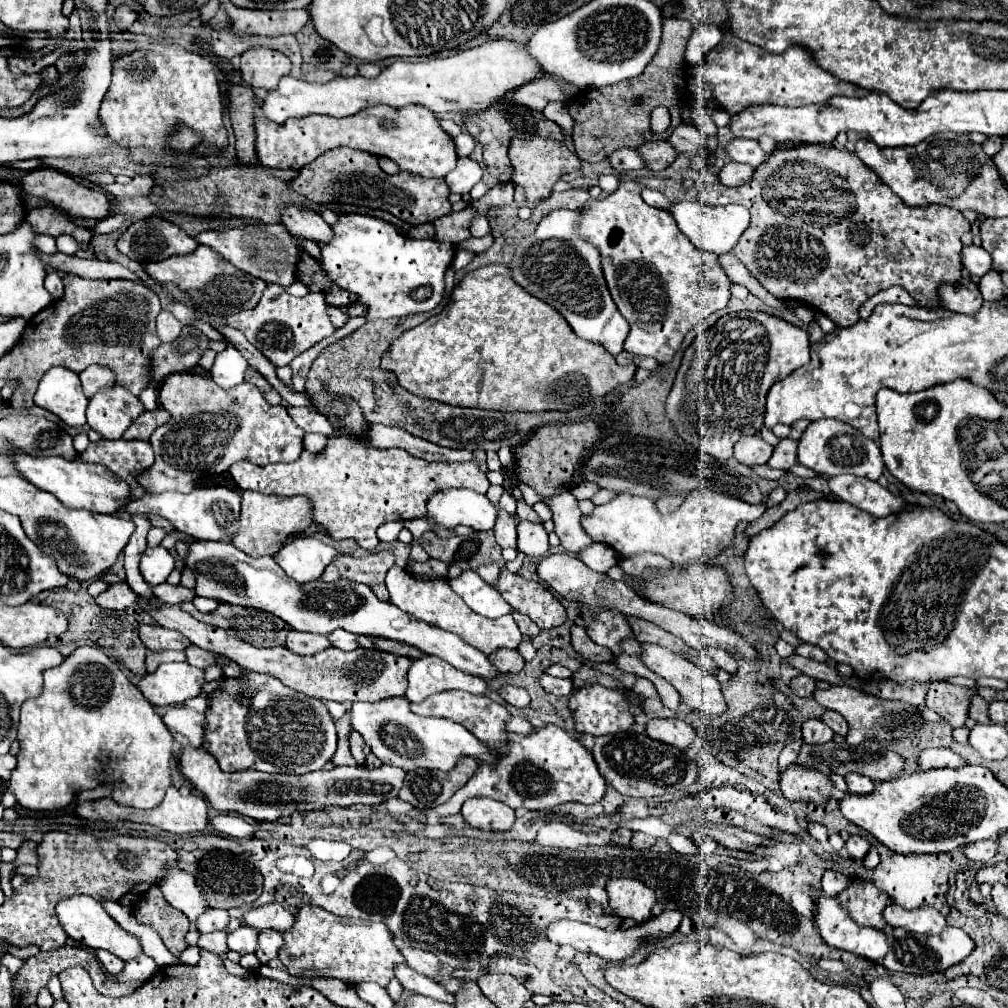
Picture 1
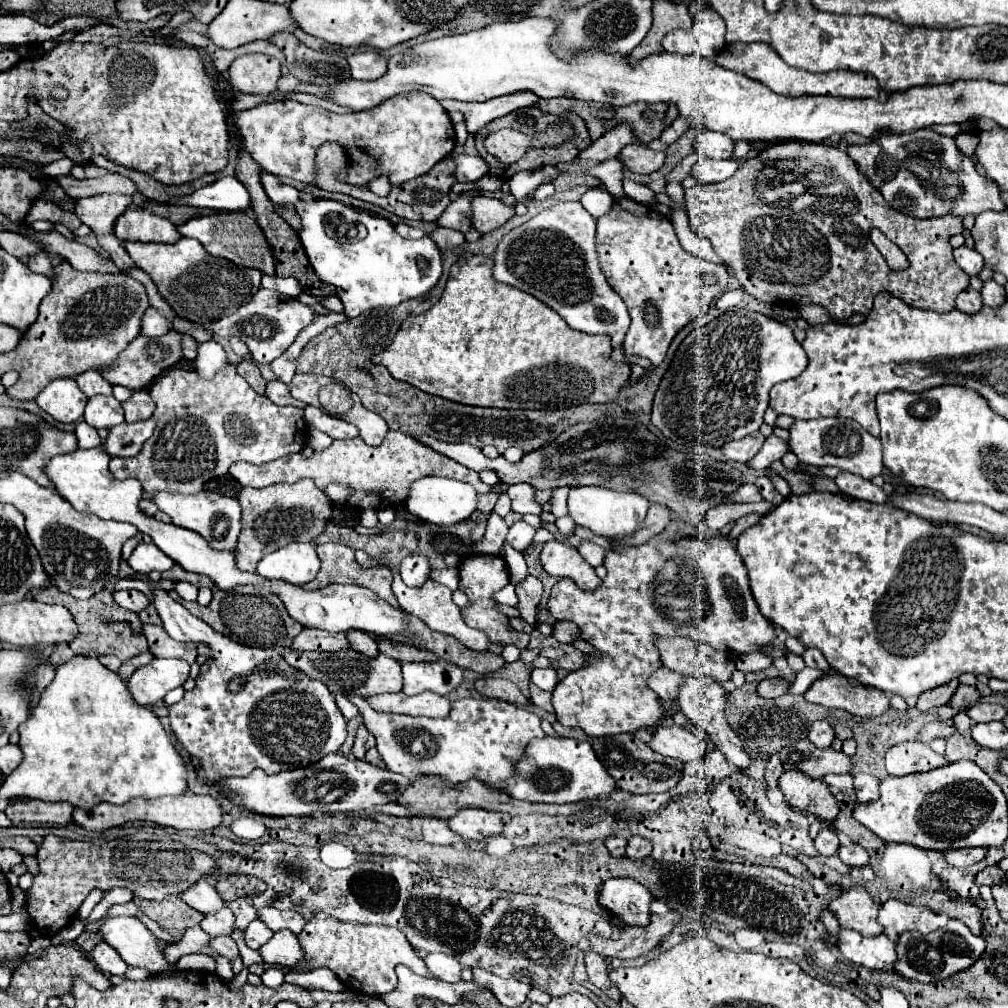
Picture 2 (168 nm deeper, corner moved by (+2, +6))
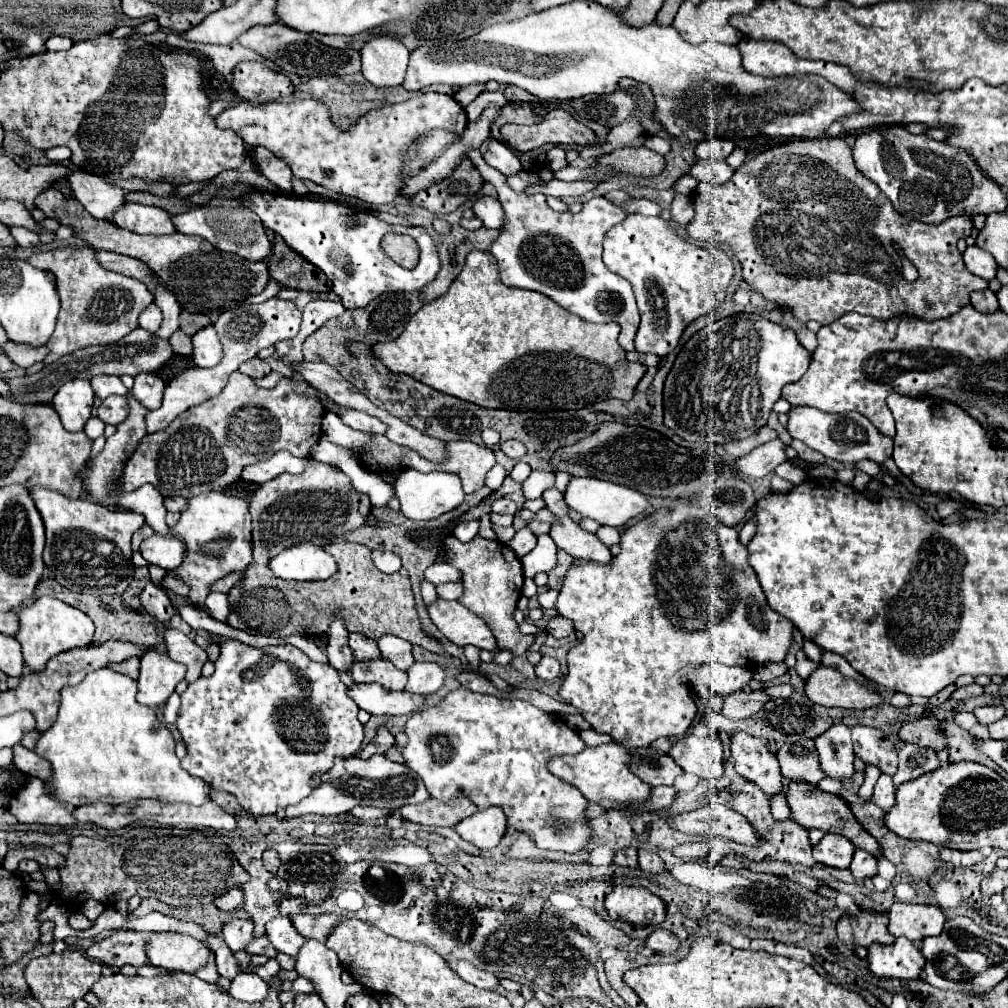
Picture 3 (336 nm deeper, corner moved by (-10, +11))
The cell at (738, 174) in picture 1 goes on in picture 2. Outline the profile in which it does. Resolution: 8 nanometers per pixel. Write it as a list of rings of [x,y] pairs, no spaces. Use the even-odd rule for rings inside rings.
[[[702,158],[696,166],[694,166],[694,176],[700,178],[702,182],[722,182],[728,180],[736,170],[738,170],[740,162],[734,158],[728,160],[712,160],[712,158]]]

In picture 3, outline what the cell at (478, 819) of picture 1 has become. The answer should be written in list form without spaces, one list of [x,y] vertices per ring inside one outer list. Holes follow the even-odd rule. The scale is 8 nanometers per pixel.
[[[490,807],[466,817],[454,829],[464,841],[476,845],[480,851],[490,851],[506,833],[506,817],[500,809]]]

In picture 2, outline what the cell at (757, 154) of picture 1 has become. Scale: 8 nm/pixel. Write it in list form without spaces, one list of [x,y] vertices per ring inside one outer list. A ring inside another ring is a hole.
[[[709,130],[697,134],[693,148],[706,158],[732,158],[734,154],[734,142],[728,134],[716,134]]]

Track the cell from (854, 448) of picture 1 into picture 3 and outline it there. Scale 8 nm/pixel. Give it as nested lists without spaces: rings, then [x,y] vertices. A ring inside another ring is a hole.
[[[792,407],[788,413],[788,433],[792,439],[800,439],[810,449],[822,453],[828,459],[836,459],[846,465],[854,465],[860,459],[872,459],[876,463],[884,463],[892,455],[894,441],[886,435],[882,435],[878,429],[872,427],[872,423],[852,411],[852,413],[824,413],[814,407]]]

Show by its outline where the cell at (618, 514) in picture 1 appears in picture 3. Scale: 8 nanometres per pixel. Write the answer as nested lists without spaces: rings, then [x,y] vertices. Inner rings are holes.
[[[572,477],[564,497],[570,509],[582,513],[584,517],[596,519],[602,525],[612,525],[612,527],[622,527],[630,519],[648,511],[646,495],[636,493],[634,489],[628,489],[624,485],[616,485],[612,481],[600,481],[596,477]]]

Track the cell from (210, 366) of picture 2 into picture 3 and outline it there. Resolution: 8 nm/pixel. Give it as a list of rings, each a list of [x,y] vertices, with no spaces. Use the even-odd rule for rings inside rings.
[[[212,325],[202,327],[198,333],[192,335],[192,347],[192,361],[198,367],[214,367],[222,359],[222,345]]]

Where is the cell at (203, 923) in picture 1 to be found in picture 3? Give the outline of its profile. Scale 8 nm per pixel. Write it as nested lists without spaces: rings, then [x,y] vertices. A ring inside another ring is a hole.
[[[236,919],[236,921],[226,923],[222,929],[222,937],[228,943],[228,947],[232,949],[232,953],[246,949],[248,941],[252,941],[252,921]]]

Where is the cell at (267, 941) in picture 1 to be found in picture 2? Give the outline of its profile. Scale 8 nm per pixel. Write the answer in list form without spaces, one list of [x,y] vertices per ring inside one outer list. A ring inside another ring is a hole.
[[[278,930],[260,950],[260,956],[268,964],[280,964],[286,968],[294,968],[302,960],[302,948],[298,938],[290,930]]]

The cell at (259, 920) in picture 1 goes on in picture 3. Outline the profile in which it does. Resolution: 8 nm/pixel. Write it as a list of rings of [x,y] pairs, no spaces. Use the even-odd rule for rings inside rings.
[[[330,913],[328,915],[294,915],[290,919],[300,935],[304,935],[306,939],[316,939],[320,943],[324,943],[332,933],[332,929],[336,929],[336,925],[340,923],[340,917]]]

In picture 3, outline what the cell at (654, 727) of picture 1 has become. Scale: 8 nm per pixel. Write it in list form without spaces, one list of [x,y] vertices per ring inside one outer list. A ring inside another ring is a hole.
[[[684,733],[672,747],[670,757],[684,769],[702,779],[716,781],[724,775],[724,751],[716,735],[704,739]]]

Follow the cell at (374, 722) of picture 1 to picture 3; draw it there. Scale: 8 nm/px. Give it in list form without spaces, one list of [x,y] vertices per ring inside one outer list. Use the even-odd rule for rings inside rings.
[[[458,687],[450,691],[438,705],[414,713],[408,719],[404,733],[408,735],[408,745],[402,751],[404,763],[422,777],[430,795],[438,801],[468,797],[474,805],[478,805],[480,811],[488,807],[500,807],[506,813],[508,827],[526,833],[540,849],[580,853],[592,841],[594,833],[586,815],[588,801],[576,787],[560,781],[546,767],[552,757],[576,755],[586,747],[578,731],[570,729],[560,717],[544,713],[542,709],[520,699],[480,695]]]

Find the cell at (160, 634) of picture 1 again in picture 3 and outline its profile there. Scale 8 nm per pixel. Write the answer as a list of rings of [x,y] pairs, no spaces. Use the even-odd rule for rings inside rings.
[[[166,629],[166,649],[168,649],[168,657],[184,663],[186,665],[186,681],[194,683],[200,677],[200,669],[206,663],[208,655],[202,647],[198,647],[190,637],[186,637],[184,633],[176,631],[176,629]]]

